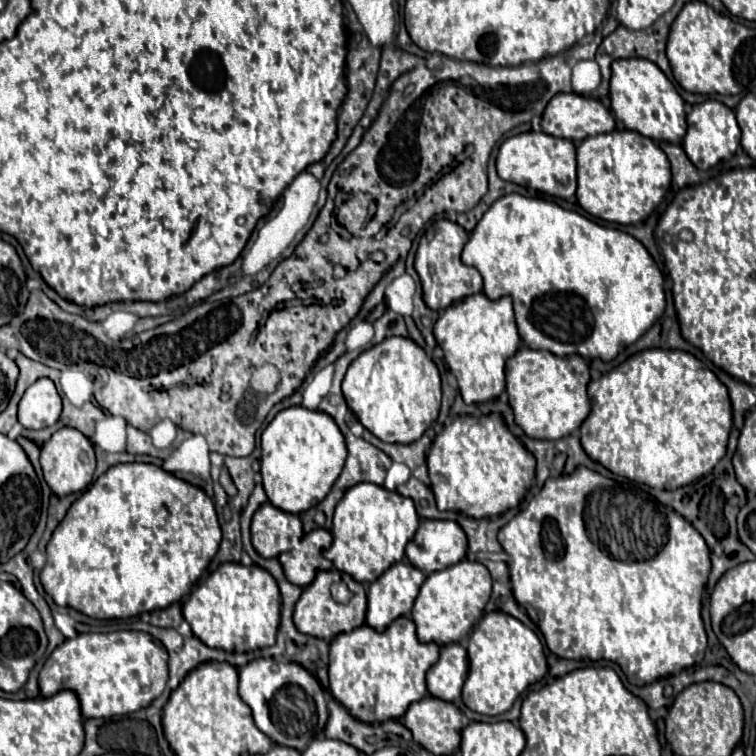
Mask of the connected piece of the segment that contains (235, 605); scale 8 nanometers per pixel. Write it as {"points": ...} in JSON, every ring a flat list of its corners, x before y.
{"points":[[224,563,220,565,202,585,194,587,188,601,182,605,182,615,192,627,192,633,206,643,208,647,224,649,230,653,246,653,262,647,270,647,276,641,276,631,280,623,280,593,274,577,266,569,252,565,244,567,242,563]]}

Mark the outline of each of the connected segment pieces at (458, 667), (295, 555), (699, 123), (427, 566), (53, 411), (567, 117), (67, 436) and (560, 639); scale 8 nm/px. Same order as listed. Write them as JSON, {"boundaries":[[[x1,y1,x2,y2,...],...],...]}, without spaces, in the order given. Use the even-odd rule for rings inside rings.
{"boundaries":[[[450,643,450,645,442,645,440,647,440,659,438,663,434,663,428,673,426,673,426,685,428,685,428,693,432,697,442,697,442,701,456,701,462,693,462,685,466,681,468,675,468,655,462,643]],[[314,529,308,535,304,535,298,547,278,557,286,573,286,579,294,581,294,585,298,587,310,585,310,581,314,581,316,571,332,567,332,561,328,561,322,553,330,545,332,545,332,535,326,529]],[[704,101,700,105,694,105,688,113,688,131,684,135,684,151,698,165,698,169,710,169,718,165,720,161,728,161,740,146,740,127,735,112,728,109,720,101]],[[424,519,414,535,414,539,406,545,406,557,408,561,420,569,422,573,434,573,440,569,446,569,458,561,462,561,466,557,468,551,468,543,466,543,466,535,462,531,462,527,454,521,432,521,432,519]],[[38,379,32,383,22,401,18,403,18,421,26,429,44,429,58,421,62,411,62,399,56,385,50,379]],[[558,93,556,97,552,97,552,101,548,103,548,107,542,115,544,133,562,137,562,139,570,139,570,141,582,141,590,135,610,133,610,131,614,131,614,127,616,127,614,115,600,101,584,97,584,95,576,95,576,93]],[[58,429,48,443,44,443,42,447,42,455,40,455,40,465,44,471,44,479,48,483,48,487,58,495,70,495,70,493,78,493,84,491,94,477,94,469,96,469,96,457,94,457,94,445,78,431,78,429]],[[578,467,572,475,548,479,544,483,542,491,530,501,530,505,522,513,518,513,506,527,500,529,498,541,510,557,508,569,510,569,514,599,518,601,520,607,526,609,530,619,538,625,538,629,542,631,542,635,546,639,548,649,562,659,592,659,592,661,604,659,604,661,612,661,612,663,620,665,628,683,642,687,642,685,648,685,650,681,658,681,662,677,676,675,682,669,692,667,692,665,702,661,704,651,706,651,706,631,704,631,704,623,700,617,700,609,702,609,702,593,704,593,704,587,708,583,712,563,710,563,710,549,708,549,706,541,702,539,702,535,682,515,678,515,672,507,664,507,664,515,662,515,662,511,660,511,662,505,650,493,646,493,638,487,636,529,634,529,634,511,626,509,626,507,628,507,628,499,624,497,622,487,620,487,620,491,614,491,614,495,610,499,604,499,602,497,602,475,598,475,586,467]]]}

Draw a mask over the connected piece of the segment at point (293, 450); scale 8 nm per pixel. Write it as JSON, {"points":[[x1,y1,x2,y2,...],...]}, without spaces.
{"points":[[288,407,280,411,262,433,260,473,268,501,286,511,300,515,316,507,332,489,344,469,346,443,334,419,322,411]]}

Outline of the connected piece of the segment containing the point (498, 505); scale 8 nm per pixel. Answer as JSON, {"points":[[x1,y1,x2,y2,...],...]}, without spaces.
{"points":[[460,415,436,435,428,453,430,489,440,511,458,511,474,519,502,515,516,507,534,481,536,461,508,431,500,415]]}

